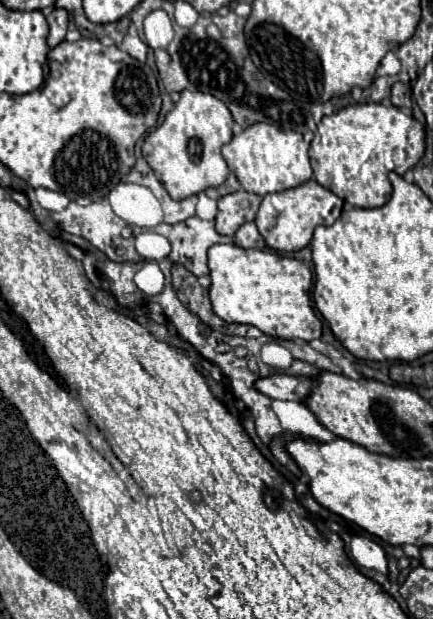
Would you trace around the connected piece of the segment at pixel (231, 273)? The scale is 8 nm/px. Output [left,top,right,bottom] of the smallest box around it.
[209,244,323,342]

